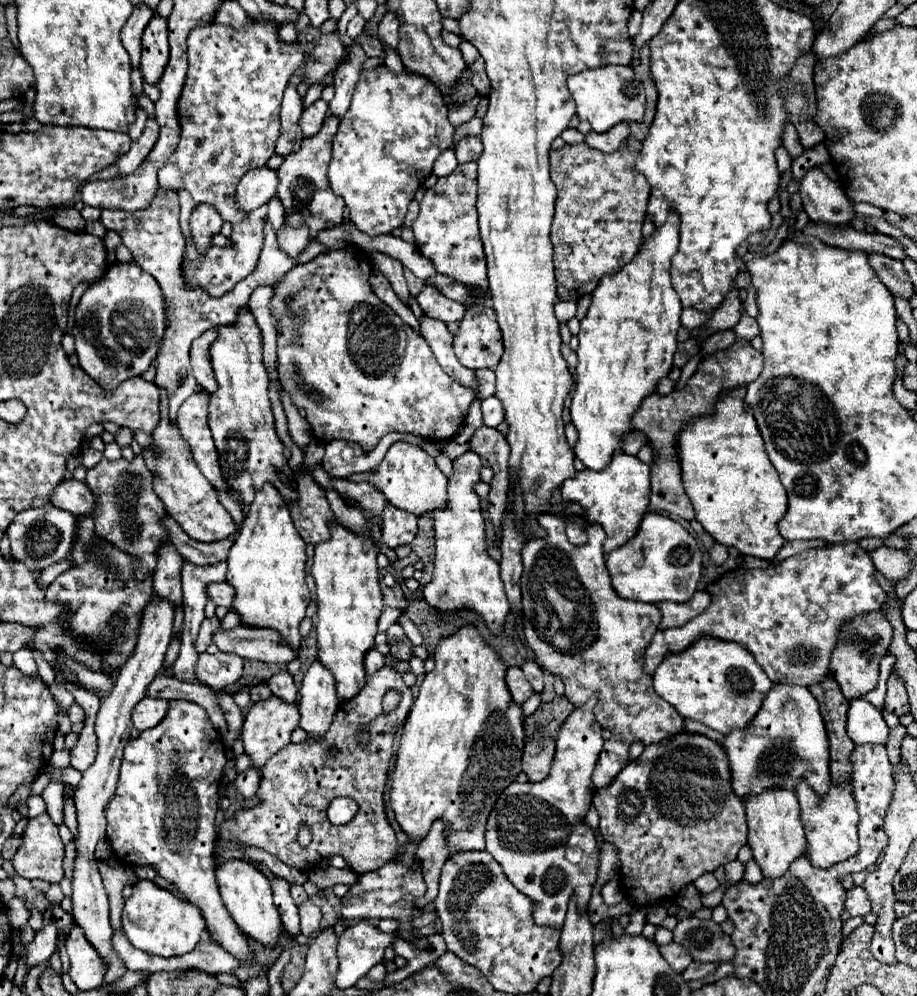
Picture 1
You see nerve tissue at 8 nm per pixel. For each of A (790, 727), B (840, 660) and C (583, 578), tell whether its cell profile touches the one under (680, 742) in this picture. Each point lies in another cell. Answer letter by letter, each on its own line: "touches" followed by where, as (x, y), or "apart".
A: touches (729, 772)
B: apart
C: touches (665, 738)

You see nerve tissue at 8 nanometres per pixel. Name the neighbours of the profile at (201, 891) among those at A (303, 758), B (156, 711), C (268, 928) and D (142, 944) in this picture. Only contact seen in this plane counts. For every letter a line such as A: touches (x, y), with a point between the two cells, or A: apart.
A: touches (216, 841)
B: touches (160, 721)
C: touches (224, 904)
D: touches (198, 908)

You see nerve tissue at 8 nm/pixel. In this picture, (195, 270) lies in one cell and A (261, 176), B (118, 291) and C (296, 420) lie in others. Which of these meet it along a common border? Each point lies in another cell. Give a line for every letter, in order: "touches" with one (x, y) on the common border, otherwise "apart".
A: touches (257, 207)
B: apart
C: apart

